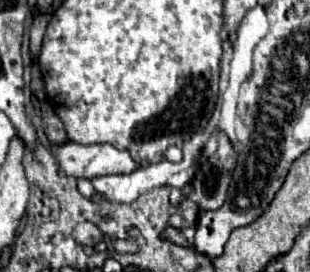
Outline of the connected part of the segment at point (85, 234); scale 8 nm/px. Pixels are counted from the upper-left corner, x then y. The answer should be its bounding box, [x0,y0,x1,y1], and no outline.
[72,222,102,246]

